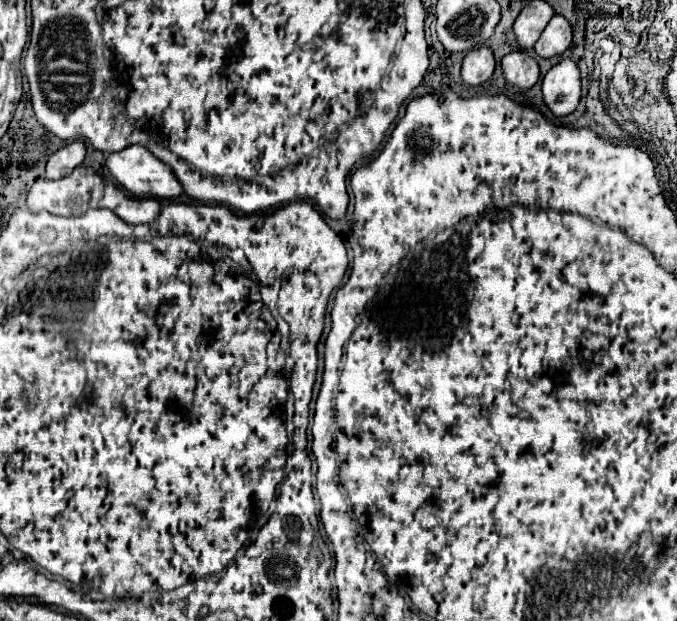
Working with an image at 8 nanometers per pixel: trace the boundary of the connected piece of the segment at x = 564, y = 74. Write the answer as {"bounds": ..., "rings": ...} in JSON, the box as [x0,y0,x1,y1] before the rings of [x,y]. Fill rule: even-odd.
{"bounds":[543,58,581,116],"rings":[[[565,58],[545,74],[543,98],[555,116],[567,116],[577,108],[581,98],[581,80],[579,68],[573,60]]]}

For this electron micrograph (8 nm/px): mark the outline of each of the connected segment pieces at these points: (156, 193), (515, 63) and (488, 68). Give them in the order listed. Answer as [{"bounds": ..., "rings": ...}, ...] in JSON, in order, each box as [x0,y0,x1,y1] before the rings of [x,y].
[{"bounds":[107,144,183,198],"rings":[[[133,144],[123,148],[121,152],[113,152],[107,158],[109,172],[119,180],[121,186],[125,186],[135,196],[153,196],[153,198],[177,198],[183,188],[181,182],[173,176],[171,168],[165,162],[159,162],[145,146]]]},{"bounds":[501,52,539,88],"rings":[[[511,52],[501,62],[505,80],[519,86],[519,88],[531,88],[539,80],[539,66],[535,58],[531,58],[527,52]]]},{"bounds":[461,46,495,86],"rings":[[[481,46],[481,48],[475,48],[473,52],[467,52],[467,56],[463,60],[461,78],[465,84],[477,86],[477,84],[489,80],[493,70],[495,70],[493,50],[489,46]]]}]

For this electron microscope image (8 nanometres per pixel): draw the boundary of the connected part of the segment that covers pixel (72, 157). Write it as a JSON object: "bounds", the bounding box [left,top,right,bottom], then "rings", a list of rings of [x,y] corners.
{"bounds":[47,140,85,180],"rings":[[[83,140],[69,142],[67,146],[59,148],[47,162],[47,180],[59,180],[63,176],[69,176],[85,158],[85,144]]]}

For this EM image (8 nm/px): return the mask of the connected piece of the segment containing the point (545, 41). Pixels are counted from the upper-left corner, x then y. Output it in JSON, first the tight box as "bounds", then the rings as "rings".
{"bounds":[535,14,571,58],"rings":[[[555,14],[541,32],[539,40],[535,42],[535,52],[541,58],[551,58],[563,54],[569,46],[571,46],[571,24],[563,16]]]}

